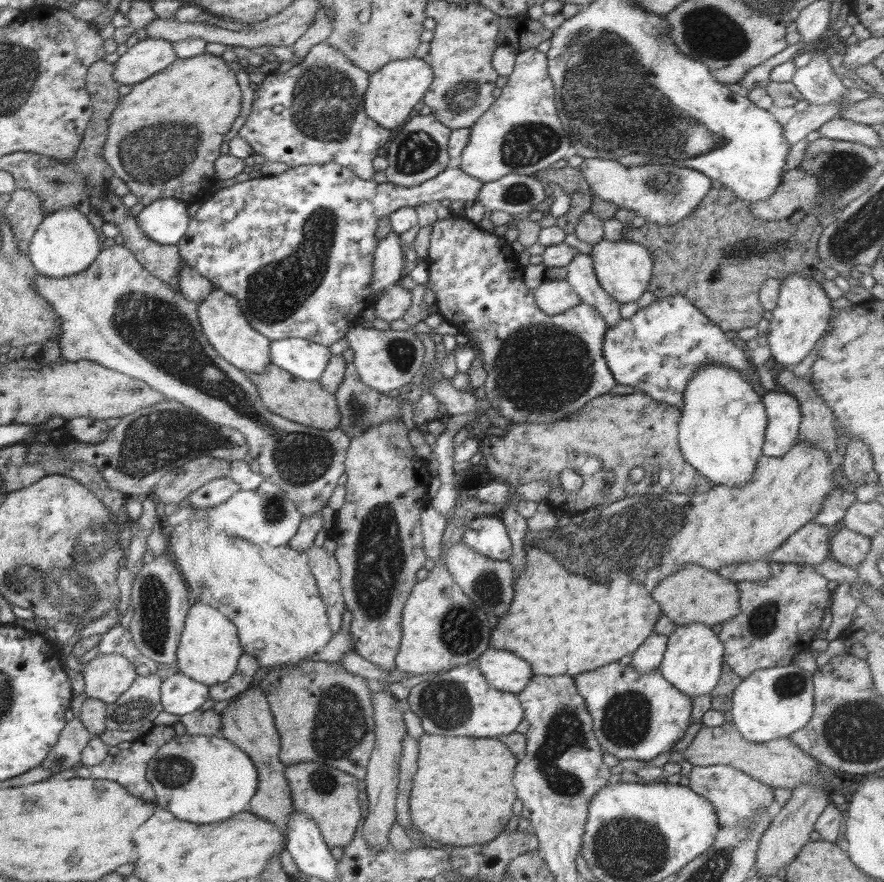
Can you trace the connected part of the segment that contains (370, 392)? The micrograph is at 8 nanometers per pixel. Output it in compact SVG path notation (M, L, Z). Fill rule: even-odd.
M347 363L345 366L344 378L333 395L341 414L339 429L350 438L358 436L360 432L366 432L366 429L371 426L382 424L385 420L390 420L391 418L395 418L395 416L402 416L400 413L402 400L399 397L386 396L384 393L366 386L360 380L354 363Z

